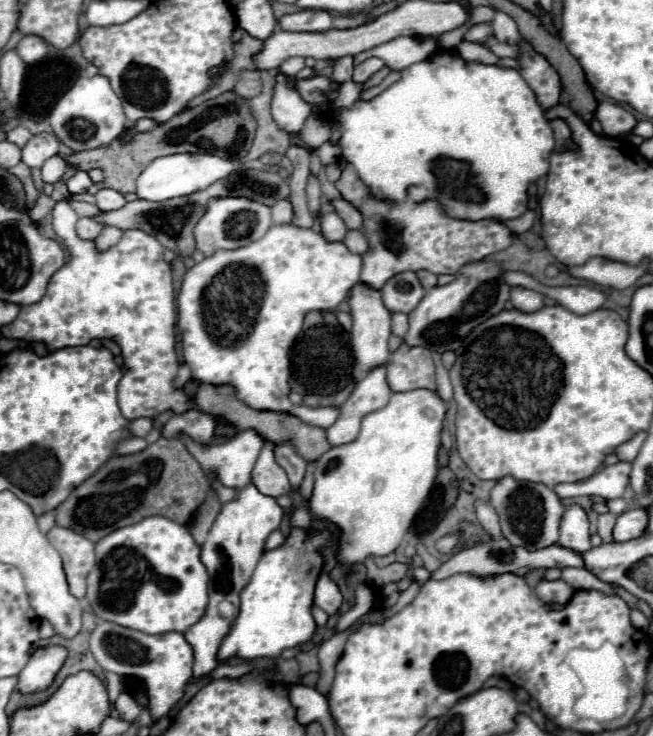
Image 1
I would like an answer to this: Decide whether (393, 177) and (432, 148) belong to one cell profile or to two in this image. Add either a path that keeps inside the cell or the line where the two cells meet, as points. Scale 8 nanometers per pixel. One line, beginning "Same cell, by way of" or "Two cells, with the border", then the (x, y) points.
Same cell, by way of (413, 168)

